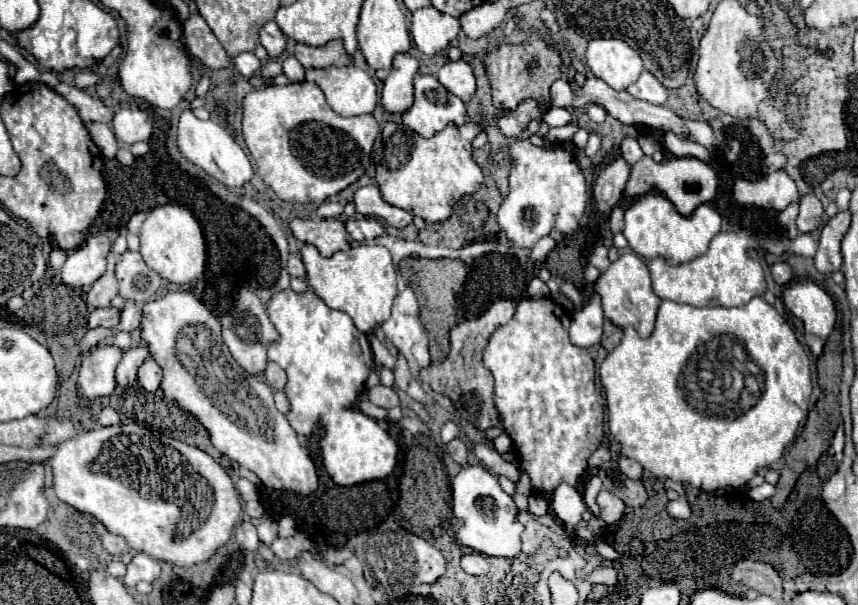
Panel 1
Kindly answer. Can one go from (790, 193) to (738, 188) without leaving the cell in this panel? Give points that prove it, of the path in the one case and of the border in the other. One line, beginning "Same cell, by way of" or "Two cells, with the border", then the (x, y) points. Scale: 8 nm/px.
Same cell, by way of (781, 194)

